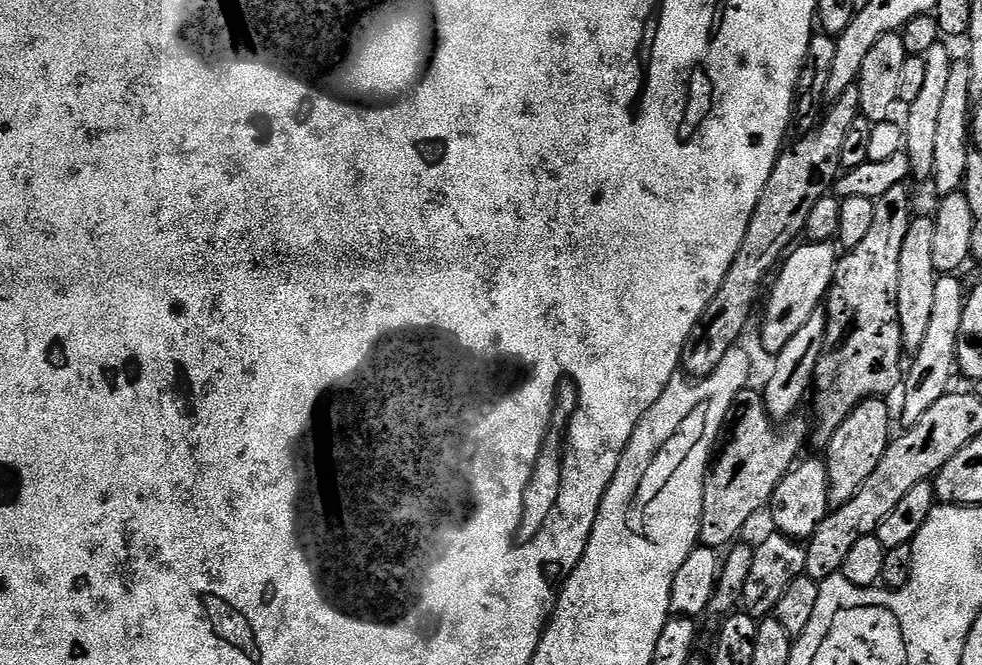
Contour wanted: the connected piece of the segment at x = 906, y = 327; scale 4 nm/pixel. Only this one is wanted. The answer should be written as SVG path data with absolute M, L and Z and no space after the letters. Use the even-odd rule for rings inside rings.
M917 215L910 222L910 230L906 230L906 239L902 242L902 254L898 254L898 322L902 326L902 342L905 353L914 354L922 341L926 339L926 330L930 326L934 307L934 286L938 275L934 266L934 226L935 219L931 215Z

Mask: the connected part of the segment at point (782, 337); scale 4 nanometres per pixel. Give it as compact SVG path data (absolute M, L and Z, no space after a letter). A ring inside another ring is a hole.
M804 242L793 247L785 255L771 281L770 291L766 296L768 305L764 308L764 321L760 324L760 344L769 352L769 357L774 358L778 355L782 346L786 346L786 342L790 342L790 338L794 338L794 334L798 334L798 329L809 320L810 314L821 311L828 291L832 289L837 259L838 248L832 242L827 244Z

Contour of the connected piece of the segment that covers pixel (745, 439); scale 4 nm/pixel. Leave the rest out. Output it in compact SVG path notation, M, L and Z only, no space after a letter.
M745 390L738 393L736 401L732 403L732 411L722 436L722 443L708 469L708 477L704 480L699 543L705 548L727 549L737 539L735 536L751 522L752 516L758 515L763 508L765 511L771 505L772 495L778 482L782 482L784 475L792 471L801 455L799 452L804 448L804 440L806 444L810 436L809 421L807 424L806 421L800 420L801 418L793 418L783 426L777 426L768 417L763 395L759 391L752 391Z

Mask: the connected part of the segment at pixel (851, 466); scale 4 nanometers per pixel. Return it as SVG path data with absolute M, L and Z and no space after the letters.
M883 399L869 400L867 404L860 404L834 430L823 457L828 471L828 507L841 508L862 490L862 482L874 474L878 462L882 462L882 454L886 454L888 445L893 439L892 424L888 421L888 408Z

